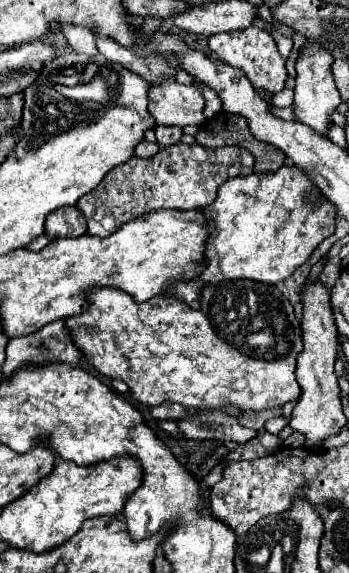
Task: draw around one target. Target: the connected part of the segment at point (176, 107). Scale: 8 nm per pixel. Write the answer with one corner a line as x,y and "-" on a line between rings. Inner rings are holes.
173,76
159,80
149,86
149,112
157,126
179,126
203,124
203,94
197,86
179,84

